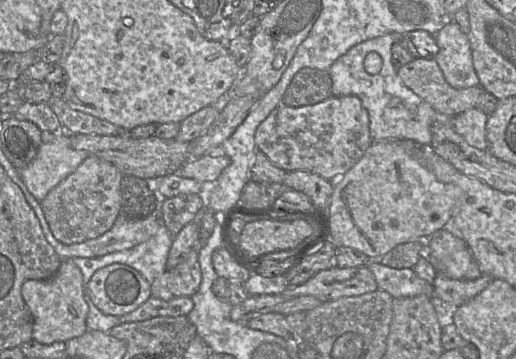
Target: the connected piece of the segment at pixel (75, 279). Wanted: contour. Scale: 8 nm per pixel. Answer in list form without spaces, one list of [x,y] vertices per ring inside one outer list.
[[[62,260],[57,273],[49,280],[25,281],[21,294],[33,318],[32,339],[39,343],[67,342],[88,330],[86,318],[89,307],[84,299],[83,275],[72,260]]]

